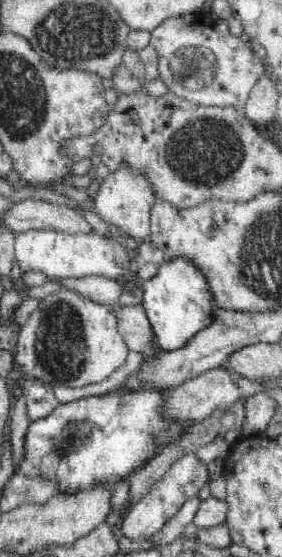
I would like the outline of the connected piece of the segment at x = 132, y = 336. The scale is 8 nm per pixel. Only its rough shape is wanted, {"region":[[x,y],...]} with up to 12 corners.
{"region":[[141,305],[115,307],[118,333],[144,356],[155,350]]}

